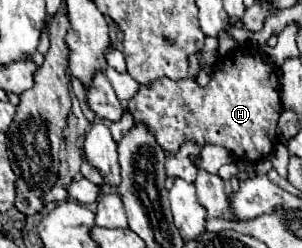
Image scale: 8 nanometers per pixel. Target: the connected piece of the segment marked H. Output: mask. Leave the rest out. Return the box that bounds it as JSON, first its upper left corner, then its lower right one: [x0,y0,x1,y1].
[127,48,283,162]

